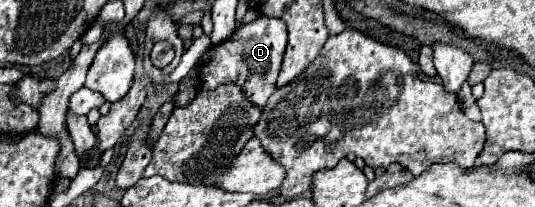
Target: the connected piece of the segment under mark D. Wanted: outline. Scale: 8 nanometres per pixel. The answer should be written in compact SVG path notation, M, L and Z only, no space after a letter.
M260 16L258 20L244 24L220 46L212 46L204 56L202 68L202 86L216 88L218 84L236 82L256 106L264 106L276 90L276 78L280 74L282 58L286 50L286 24L280 18Z

